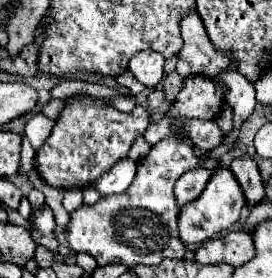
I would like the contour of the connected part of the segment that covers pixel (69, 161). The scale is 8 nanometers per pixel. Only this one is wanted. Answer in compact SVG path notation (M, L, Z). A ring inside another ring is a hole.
M84 94L72 96L70 104L62 110L60 118L56 120L52 136L44 142L44 146L36 154L36 170L38 170L40 178L54 188L88 186L88 182L96 180L100 174L108 172L118 160L128 156L132 142L144 134L148 122L150 122L150 116L148 116L146 108L134 108L130 114L124 114L110 106L104 106L104 100L100 100L100 98L92 98L92 96L84 96Z

